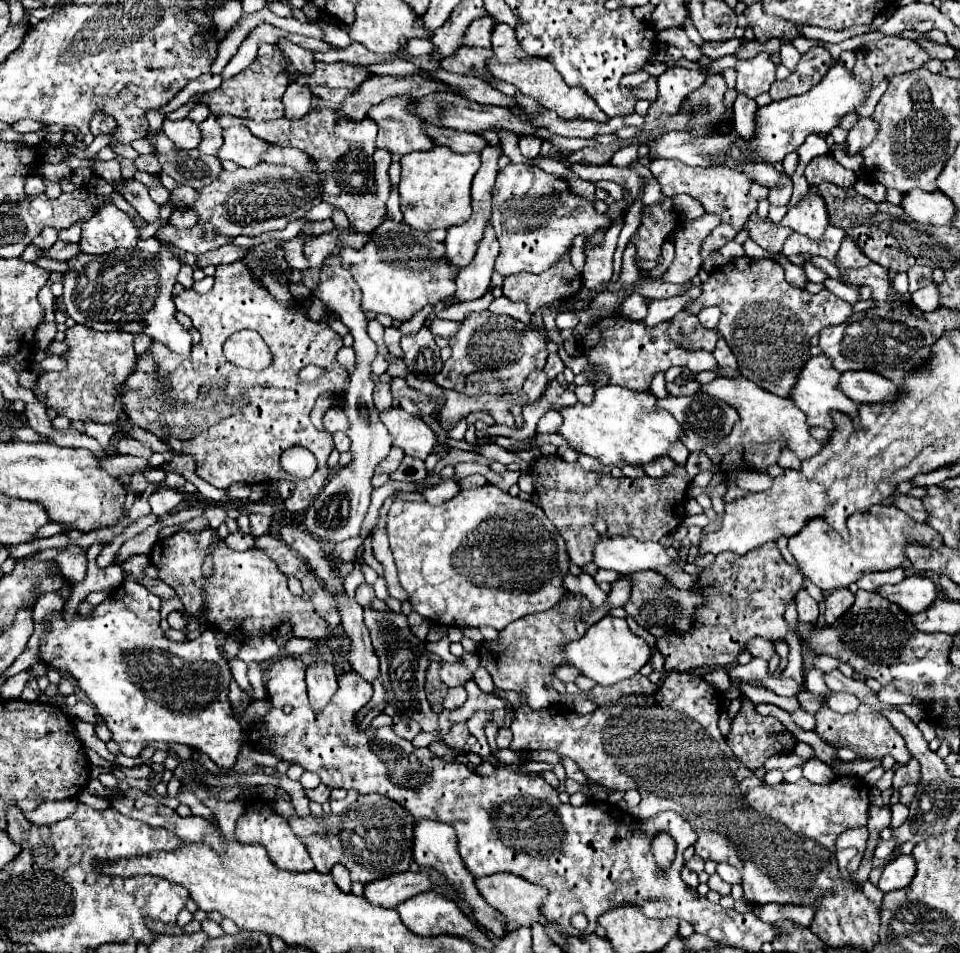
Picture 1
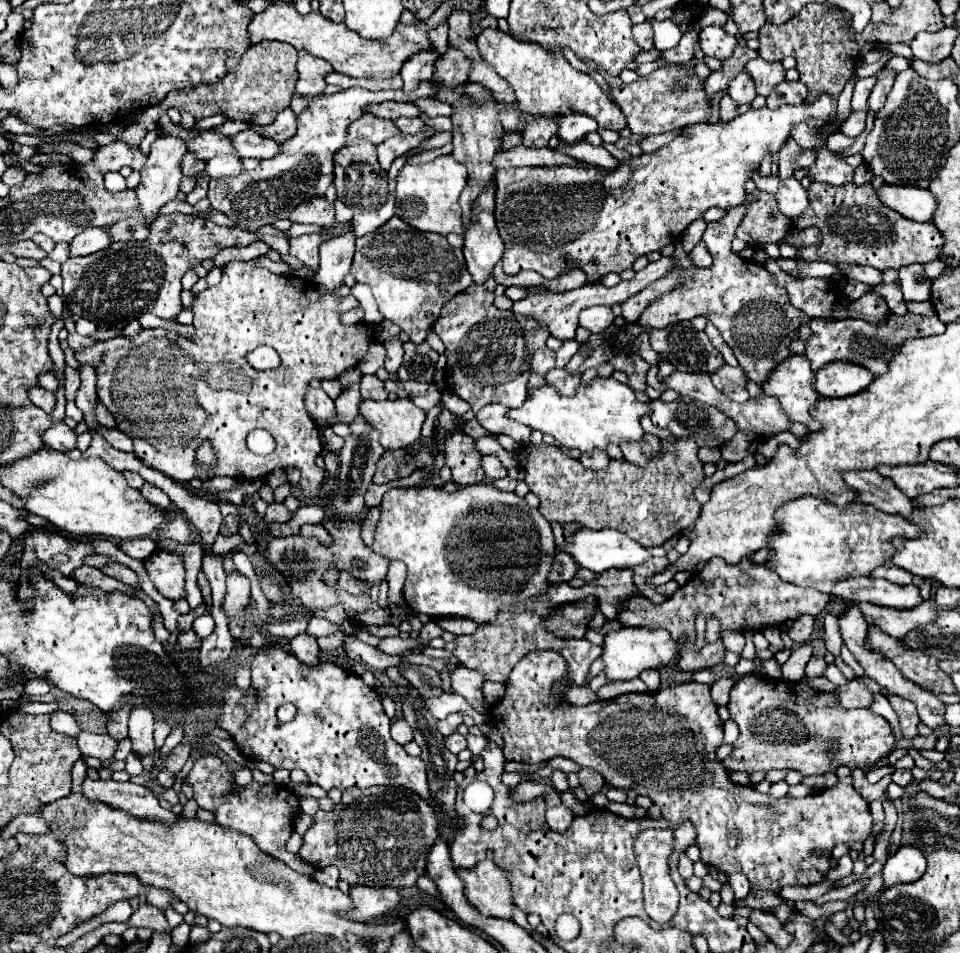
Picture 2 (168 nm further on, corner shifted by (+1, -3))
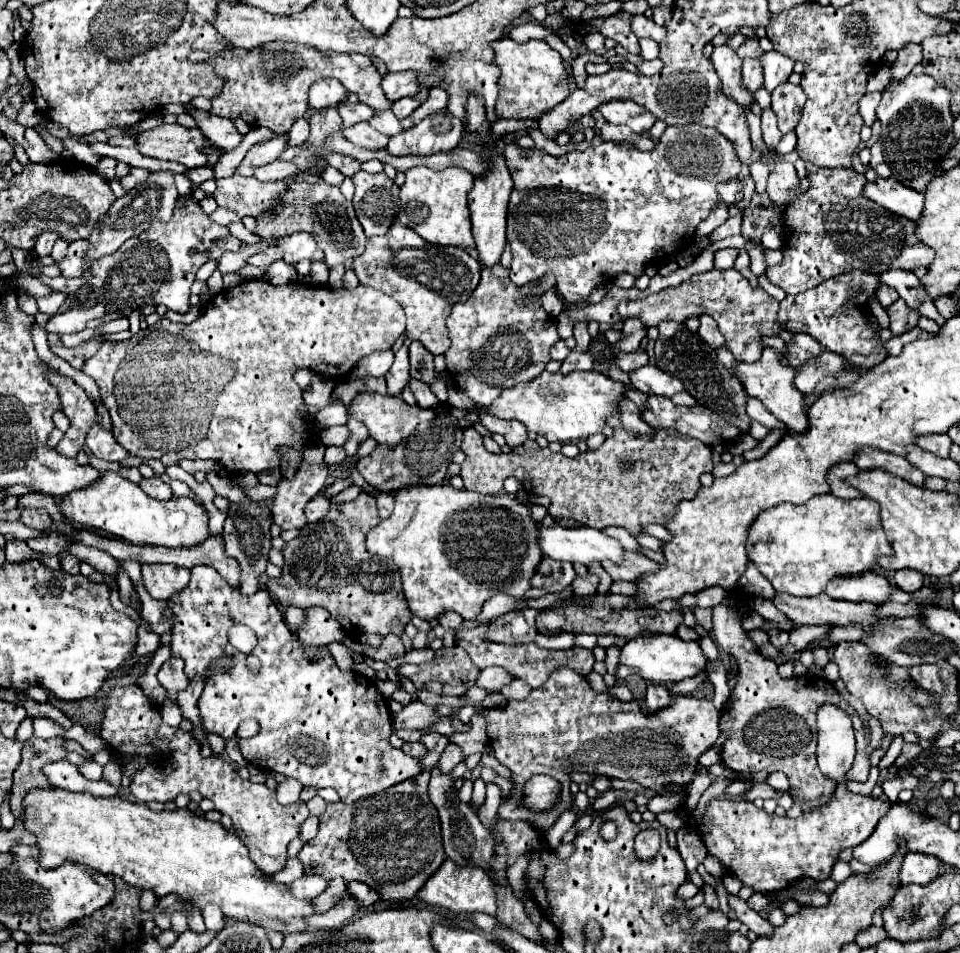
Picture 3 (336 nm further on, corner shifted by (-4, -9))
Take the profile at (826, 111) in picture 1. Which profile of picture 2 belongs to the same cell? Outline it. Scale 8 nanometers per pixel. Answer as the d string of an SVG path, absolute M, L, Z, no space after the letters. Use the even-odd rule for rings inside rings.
M824 94L812 104L784 106L776 110L752 108L730 122L702 122L684 126L670 144L652 154L640 154L626 162L618 162L618 166L612 170L604 170L600 166L536 166L498 170L496 222L506 246L502 256L504 272L514 276L522 270L534 270L546 280L554 280L566 274L568 268L580 268L592 282L594 278L602 278L608 272L620 274L622 270L632 268L636 258L678 242L688 224L692 224L696 218L702 218L708 208L740 206L746 200L744 182L750 178L750 172L760 166L764 154L776 154L790 136L790 130L796 122L806 118L828 118L832 104L834 100Z

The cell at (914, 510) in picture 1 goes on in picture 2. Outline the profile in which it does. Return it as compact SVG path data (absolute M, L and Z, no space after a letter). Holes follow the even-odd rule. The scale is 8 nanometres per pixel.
M856 470L856 472L842 472L844 482L854 490L858 490L858 500L872 504L884 512L894 512L902 518L910 518L912 502L904 496L892 480L882 478L876 470Z

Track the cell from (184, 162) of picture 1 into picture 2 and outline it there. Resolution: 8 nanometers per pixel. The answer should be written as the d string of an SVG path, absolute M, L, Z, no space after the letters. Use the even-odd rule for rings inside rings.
M224 154L208 160L206 170L202 174L210 178L218 178L218 176L238 176L242 172L246 172L246 168L242 166L242 160L236 154Z

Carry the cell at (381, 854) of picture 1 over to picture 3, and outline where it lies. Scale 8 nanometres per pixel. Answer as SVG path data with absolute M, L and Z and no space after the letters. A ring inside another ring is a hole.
M437 732L423 734L421 742L427 746L427 756L421 760L425 772L413 780L405 780L387 788L379 796L361 798L355 804L327 804L327 810L319 816L317 836L303 846L299 860L305 866L305 874L321 874L325 878L341 876L345 882L359 880L379 892L383 900L409 900L423 884L437 872L445 860L441 842L439 816L435 806L429 802L427 784L429 770L437 764L441 752L447 748L449 738ZM343 820L343 832L341 832ZM411 830L425 830L423 838L409 834ZM343 840L343 848L341 848Z

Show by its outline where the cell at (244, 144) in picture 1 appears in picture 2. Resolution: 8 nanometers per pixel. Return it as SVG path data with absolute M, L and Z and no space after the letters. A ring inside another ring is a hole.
M196 130L188 140L186 140L188 152L192 152L196 158L208 162L210 158L218 154L236 154L230 140L214 130Z

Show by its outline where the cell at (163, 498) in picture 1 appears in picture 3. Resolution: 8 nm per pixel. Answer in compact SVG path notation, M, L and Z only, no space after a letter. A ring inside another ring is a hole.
M155 476L153 478L143 478L139 486L151 498L157 498L157 500L169 500L169 498L173 498L169 484L165 484L161 478L155 478Z

